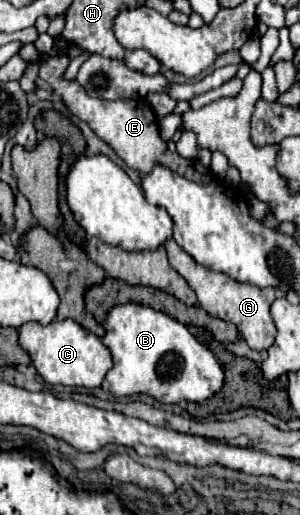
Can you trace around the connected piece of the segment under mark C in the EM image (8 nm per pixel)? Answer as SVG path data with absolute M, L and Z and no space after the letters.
M72 319L52 321L46 327L34 321L24 323L20 327L20 347L28 351L38 375L50 385L94 389L102 385L106 373L112 367L112 355L102 339Z

